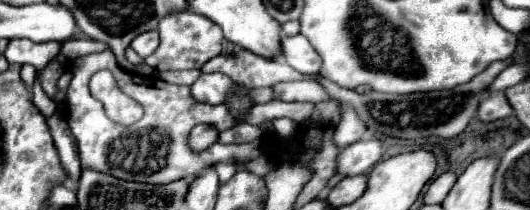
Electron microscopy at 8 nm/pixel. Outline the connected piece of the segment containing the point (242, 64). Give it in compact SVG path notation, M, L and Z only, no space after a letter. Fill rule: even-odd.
M240 50L228 56L216 56L202 66L202 72L222 72L230 76L236 84L246 88L262 88L274 86L278 82L310 78L292 70L286 62L266 60L248 50Z

